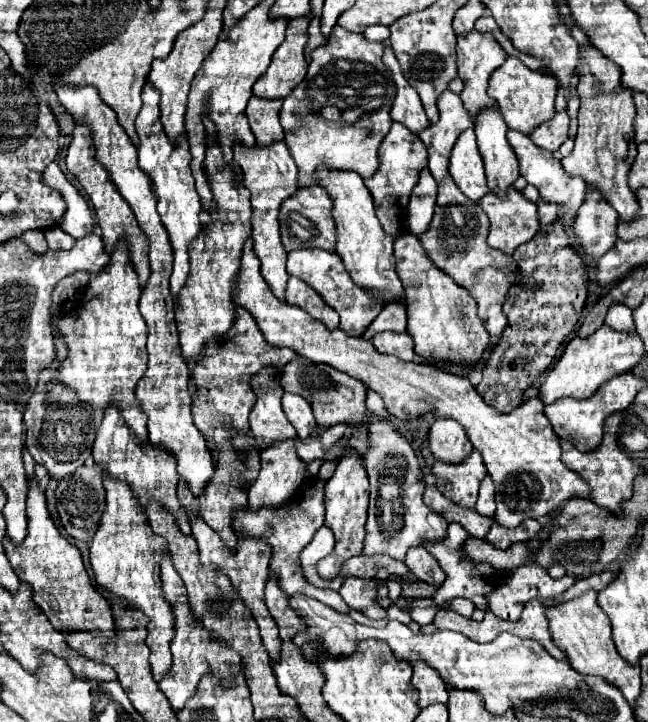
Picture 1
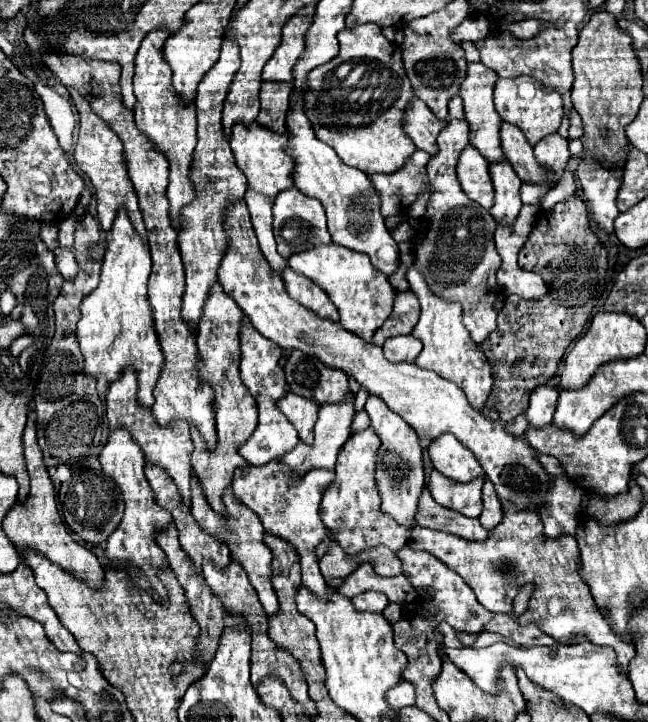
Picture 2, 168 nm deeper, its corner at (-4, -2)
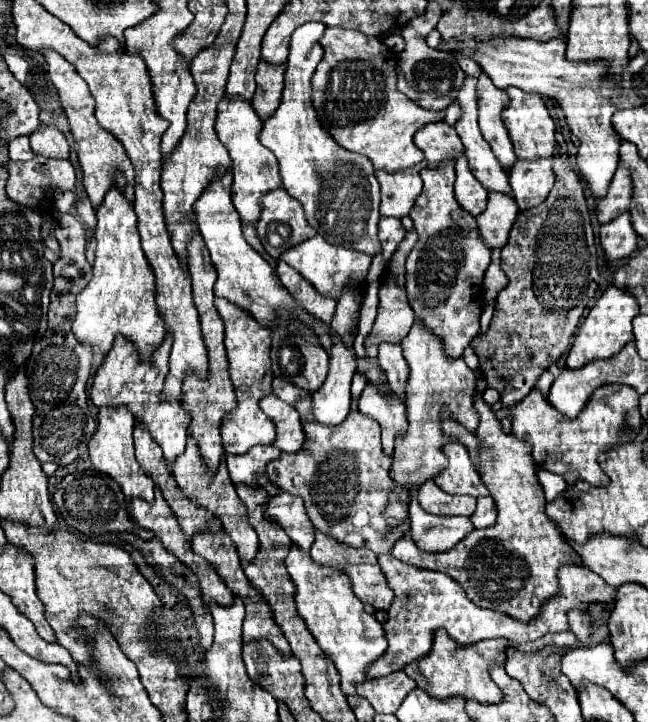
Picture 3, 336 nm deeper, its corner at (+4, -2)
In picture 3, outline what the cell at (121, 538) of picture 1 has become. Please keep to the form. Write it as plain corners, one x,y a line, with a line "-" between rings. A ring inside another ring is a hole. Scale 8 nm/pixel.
102,407
98,413
98,431
94,433
94,437
88,443
90,461
96,467
96,471
110,475
122,487
128,505
132,503
134,497
140,497
140,499
146,499
148,503
154,503
154,483
152,483
152,479
148,479
148,475
142,471
142,467
134,459
132,431
134,431
134,417
130,415
128,409

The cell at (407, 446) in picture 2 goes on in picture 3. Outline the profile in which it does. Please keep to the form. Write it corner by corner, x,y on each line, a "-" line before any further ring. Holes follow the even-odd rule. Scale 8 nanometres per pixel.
366,385
358,399
360,413
372,417
382,427
382,447
388,457
394,455
394,441
408,429
406,407
400,401
386,401
376,387

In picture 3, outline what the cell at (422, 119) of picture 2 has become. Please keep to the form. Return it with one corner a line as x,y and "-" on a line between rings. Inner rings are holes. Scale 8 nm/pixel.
444,121
428,123
414,135
416,147
424,153
428,167
438,167
438,163
446,157
460,157
462,155
462,143
456,135
456,129
446,125

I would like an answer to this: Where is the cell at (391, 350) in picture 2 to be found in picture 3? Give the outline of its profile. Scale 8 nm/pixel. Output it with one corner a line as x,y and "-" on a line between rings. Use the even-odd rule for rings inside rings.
382,343
378,347
378,363
388,377
388,385
404,399
404,385
408,379
408,363
402,355
402,347
396,343

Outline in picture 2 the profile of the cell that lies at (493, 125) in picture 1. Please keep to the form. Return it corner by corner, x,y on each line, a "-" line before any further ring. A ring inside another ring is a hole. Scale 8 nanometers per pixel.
508,161
490,165
490,175
496,189
496,203
490,209
490,215
496,219
496,223
512,225
520,213
522,201
520,201
520,177
510,169

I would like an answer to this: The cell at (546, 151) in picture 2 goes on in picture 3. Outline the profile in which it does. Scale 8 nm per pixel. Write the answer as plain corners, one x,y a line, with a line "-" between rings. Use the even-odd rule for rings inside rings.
552,157
522,161
518,159
516,165
510,169
510,187
520,211
532,209
548,197
554,185
554,171
552,171

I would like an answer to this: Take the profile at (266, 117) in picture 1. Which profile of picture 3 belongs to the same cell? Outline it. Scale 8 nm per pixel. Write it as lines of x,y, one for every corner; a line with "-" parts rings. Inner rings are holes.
260,61
258,71
256,71
256,93
252,99
252,107
258,113
258,117
264,121
280,105
282,99
282,89
284,89
284,65
280,67
270,67
268,63

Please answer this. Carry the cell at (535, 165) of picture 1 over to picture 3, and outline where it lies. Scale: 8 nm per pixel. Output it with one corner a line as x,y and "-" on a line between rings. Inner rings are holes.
480,75
478,77
480,131
482,131
484,139
490,143
490,147
492,147
496,159
500,161
500,165
504,167
504,171
510,171
510,167
516,161
516,153
510,143
508,129
504,127
504,123
500,119
500,113
506,105
508,105
508,95
504,91
500,91
498,87
494,87
494,83
492,83
492,79
488,79
488,75

